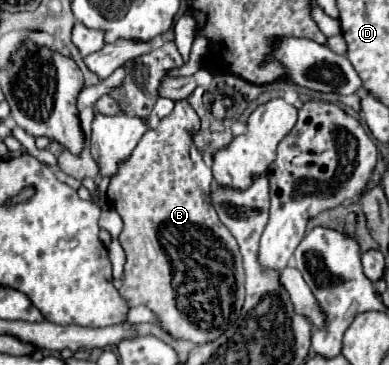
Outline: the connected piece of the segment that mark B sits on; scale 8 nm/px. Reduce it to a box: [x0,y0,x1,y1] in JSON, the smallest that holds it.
[90,98,244,344]

